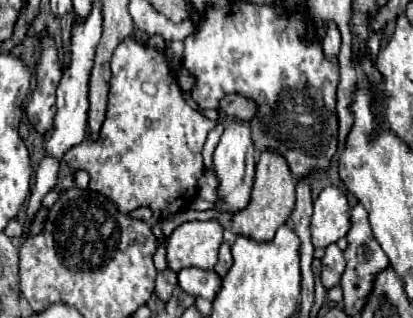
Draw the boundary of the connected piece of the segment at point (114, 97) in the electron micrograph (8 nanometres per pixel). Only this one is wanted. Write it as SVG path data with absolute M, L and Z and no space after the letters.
M126 37L114 51L110 62L111 78L108 91L108 109L96 143L84 143L70 147L62 161L72 169L84 169L90 175L90 189L104 193L116 201L120 213L130 213L138 207L150 207L154 221L162 221L172 213L190 207L198 193L198 179L204 175L202 147L208 133L216 127L216 121L206 119L194 111L184 99L176 73L166 63L160 51L150 49L143 43L136 43L134 37Z

